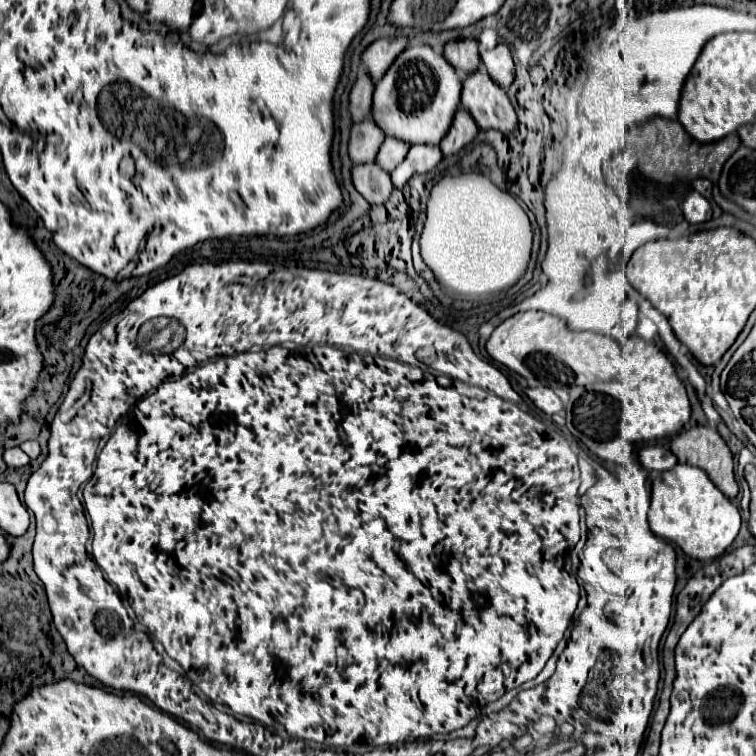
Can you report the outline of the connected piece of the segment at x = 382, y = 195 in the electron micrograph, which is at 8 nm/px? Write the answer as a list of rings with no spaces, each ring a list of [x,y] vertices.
[[[376,162],[354,166],[352,182],[356,190],[372,204],[386,204],[396,190],[392,186],[390,172],[384,172],[384,168],[380,168]]]

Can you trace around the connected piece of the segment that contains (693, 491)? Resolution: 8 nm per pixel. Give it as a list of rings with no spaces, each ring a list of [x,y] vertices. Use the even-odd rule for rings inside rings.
[[[676,464],[672,470],[660,472],[652,482],[652,504],[648,512],[650,528],[654,534],[662,536],[664,540],[676,542],[684,554],[696,560],[712,560],[724,554],[724,550],[734,542],[738,530],[740,530],[740,512],[738,508],[712,484],[708,474],[696,466],[688,464]]]

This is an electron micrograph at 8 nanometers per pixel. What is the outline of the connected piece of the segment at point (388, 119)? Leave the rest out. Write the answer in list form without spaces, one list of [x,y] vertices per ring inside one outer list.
[[[412,44],[376,84],[372,118],[386,136],[396,136],[410,144],[440,144],[460,106],[460,84],[462,80],[440,50]]]

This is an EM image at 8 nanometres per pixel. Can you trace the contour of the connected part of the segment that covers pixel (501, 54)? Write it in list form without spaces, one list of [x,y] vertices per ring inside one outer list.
[[[498,44],[494,50],[484,52],[480,56],[482,56],[482,62],[488,68],[488,74],[492,76],[492,80],[496,80],[498,86],[508,90],[516,78],[516,66],[514,66],[510,48],[506,44]]]

